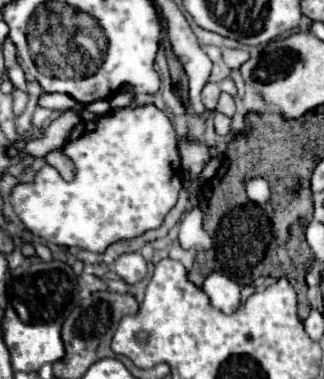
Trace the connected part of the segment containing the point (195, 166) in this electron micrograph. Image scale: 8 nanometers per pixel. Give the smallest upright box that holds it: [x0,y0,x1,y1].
[179,139,209,175]

